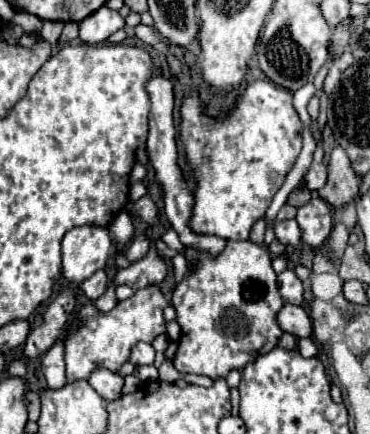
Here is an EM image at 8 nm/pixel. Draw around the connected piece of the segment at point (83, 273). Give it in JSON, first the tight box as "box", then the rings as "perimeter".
{"box":[61,225,113,285],"perimeter":[[[97,225],[75,227],[61,241],[63,267],[61,273],[69,283],[79,285],[95,271],[103,269],[113,249],[109,229]]]}

